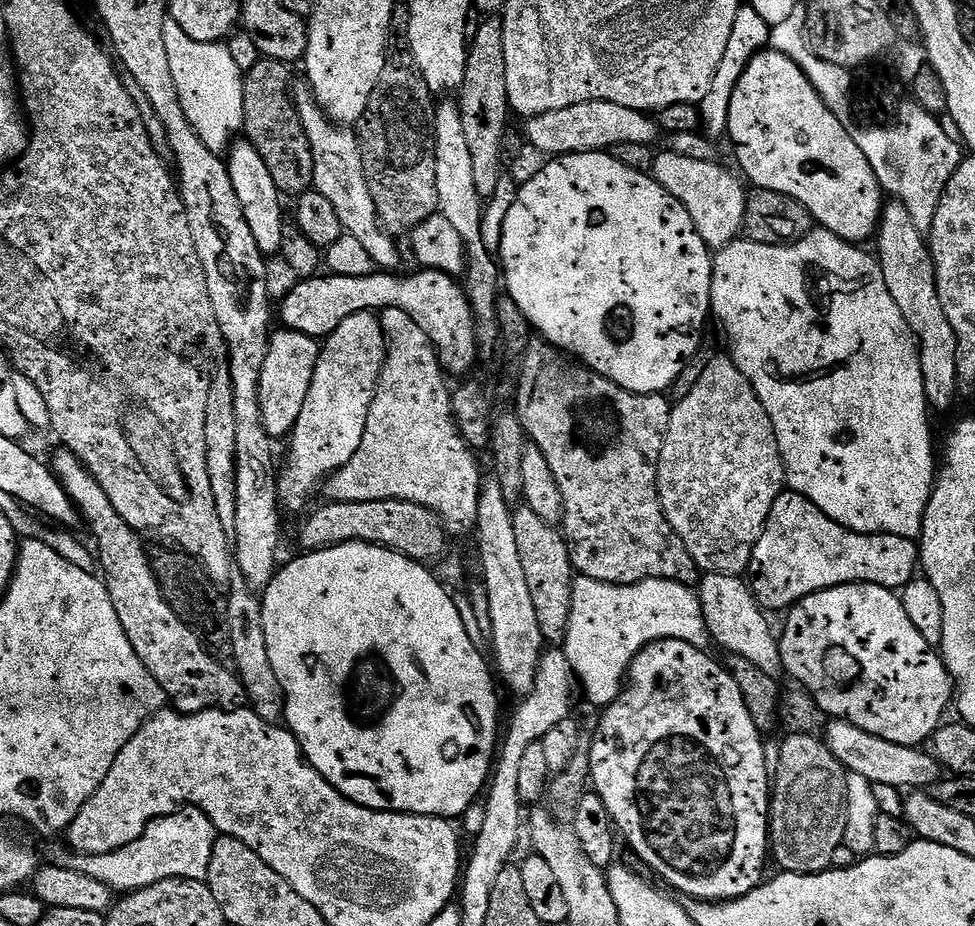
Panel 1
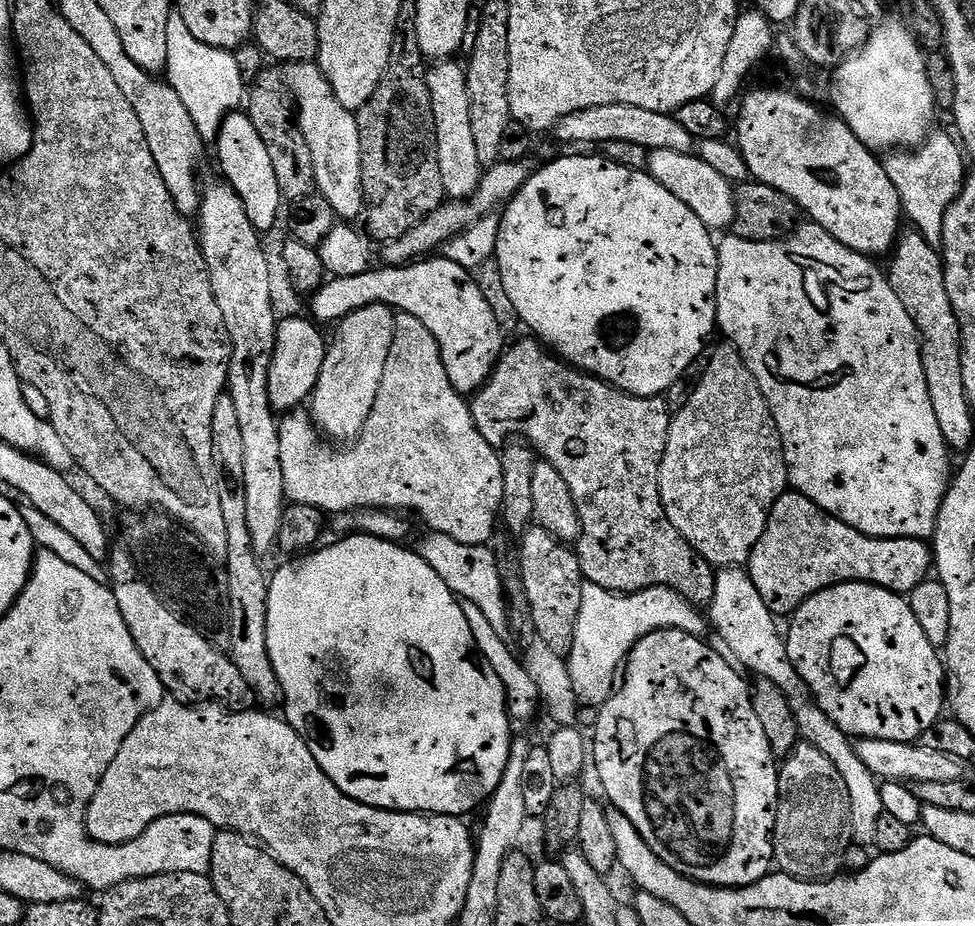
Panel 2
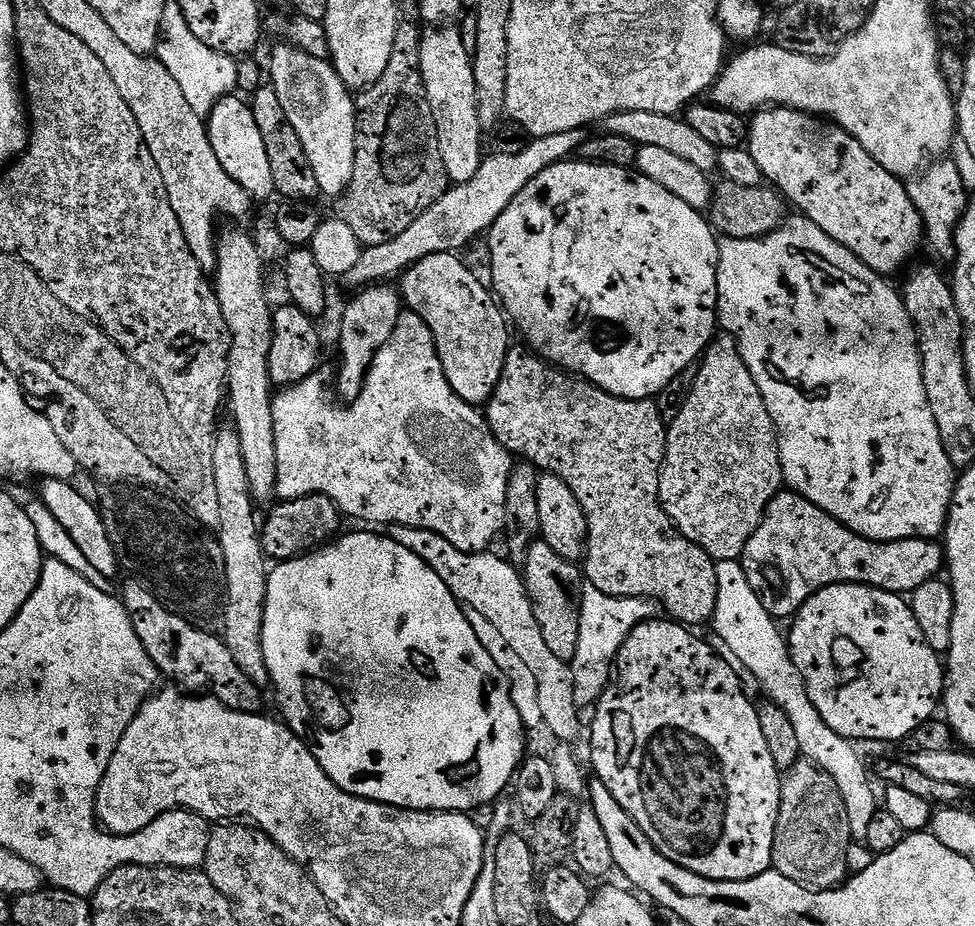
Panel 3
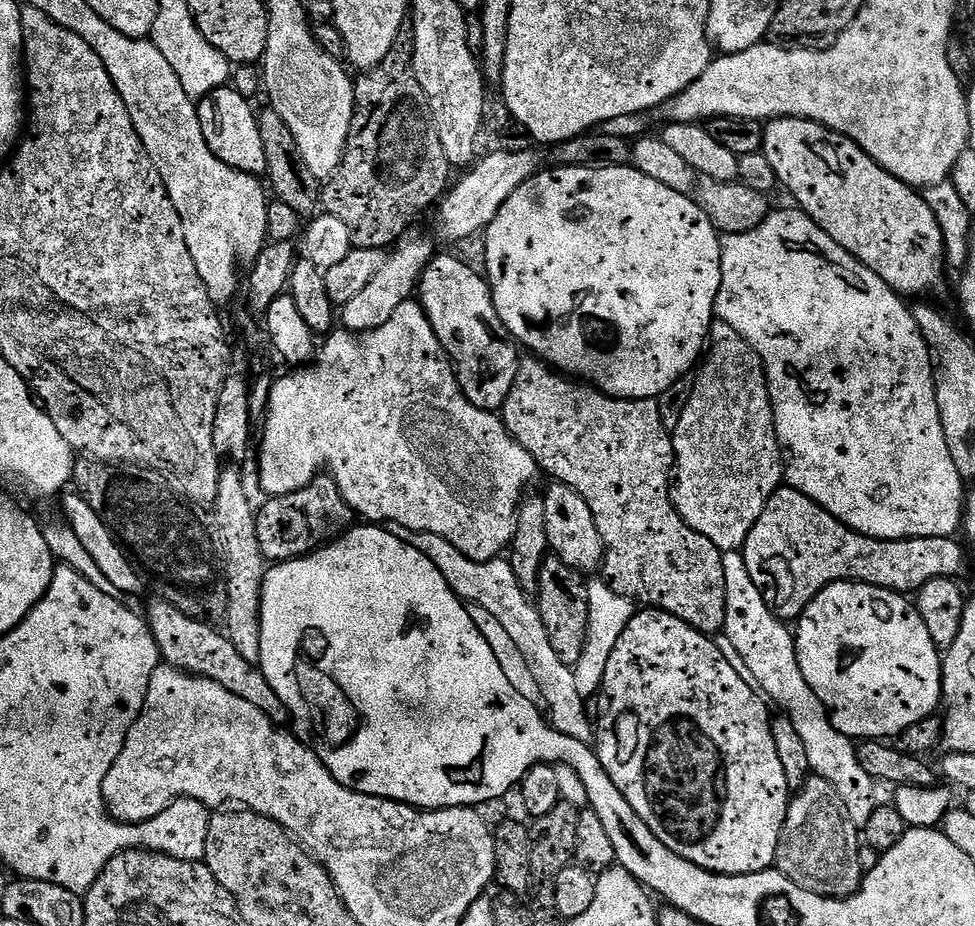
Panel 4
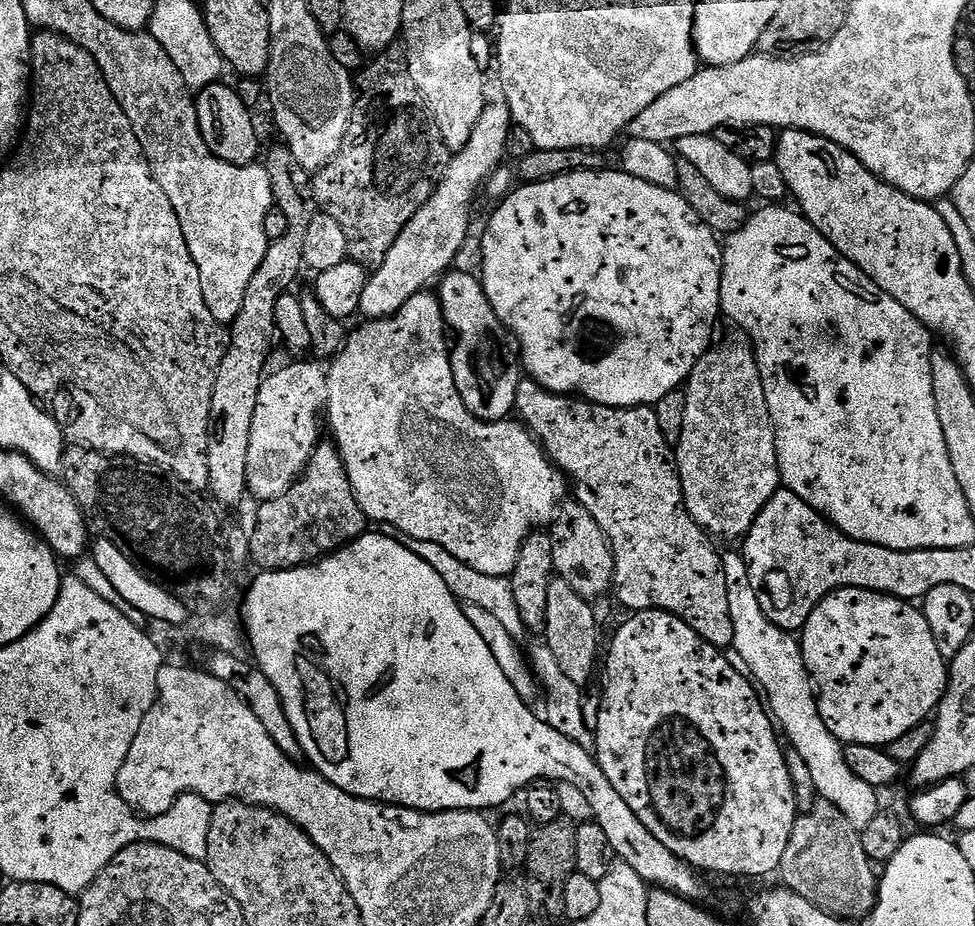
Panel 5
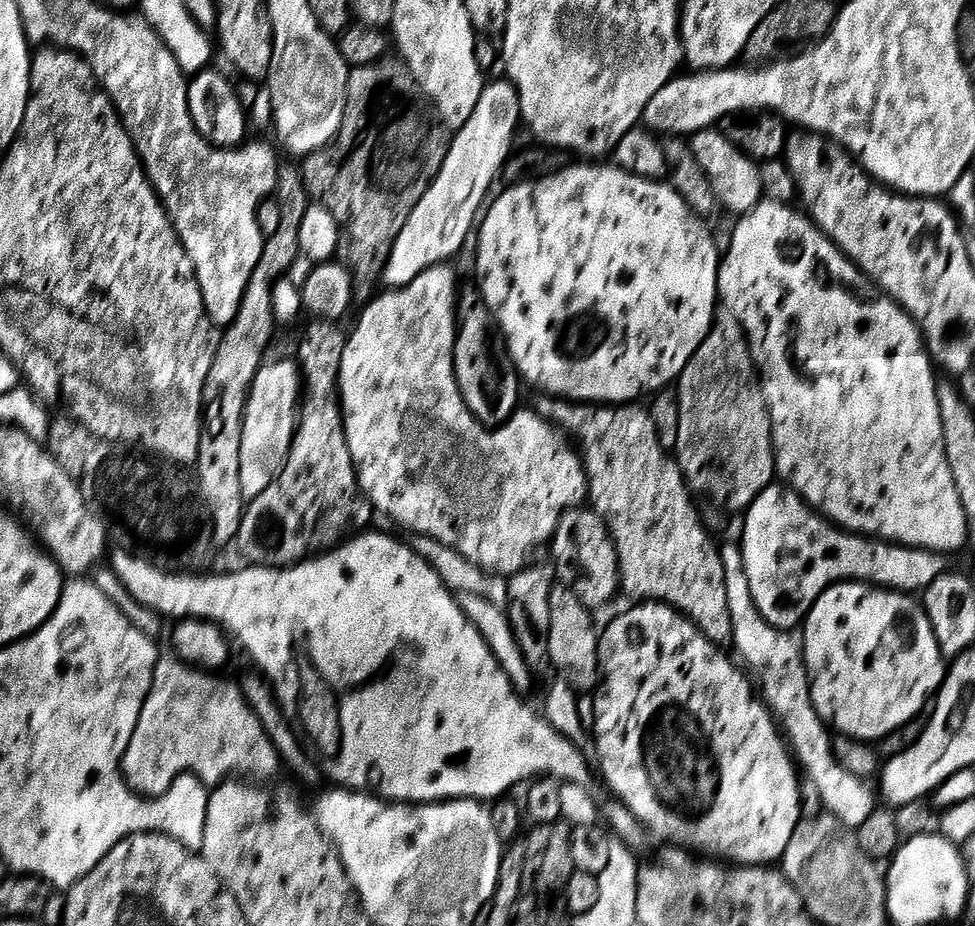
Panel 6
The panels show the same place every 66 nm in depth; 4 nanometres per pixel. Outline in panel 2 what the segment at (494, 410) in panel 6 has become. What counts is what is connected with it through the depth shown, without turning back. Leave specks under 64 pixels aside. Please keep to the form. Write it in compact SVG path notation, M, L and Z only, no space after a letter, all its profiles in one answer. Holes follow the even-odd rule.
M443 254L400 267L373 266L362 274L337 276L313 293L310 303L311 319L321 325L335 325L354 314L354 310L375 304L386 304L418 318L418 322L434 334L434 342L438 342L450 386L465 398L475 394L492 377L506 347L505 329L498 318L494 318L494 310L490 310L490 302L486 302L486 294L476 285L473 273Z

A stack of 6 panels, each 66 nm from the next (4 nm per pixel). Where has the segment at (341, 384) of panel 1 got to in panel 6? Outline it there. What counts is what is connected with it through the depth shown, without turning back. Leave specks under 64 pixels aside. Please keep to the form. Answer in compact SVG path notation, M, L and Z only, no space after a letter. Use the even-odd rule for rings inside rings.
M504 78L493 84L491 81L485 87L484 99L478 102L478 106L474 106L470 122L455 129L448 153L442 162L442 170L438 170L432 185L426 190L426 194L422 194L410 218L406 218L402 234L398 234L394 242L382 277L389 289L405 288L427 268L451 261L451 256L452 259L459 257L460 249L473 235L482 205L489 199L488 191L491 190L492 183L503 173L504 163L514 151L512 139L516 128L521 124L520 99L515 86Z

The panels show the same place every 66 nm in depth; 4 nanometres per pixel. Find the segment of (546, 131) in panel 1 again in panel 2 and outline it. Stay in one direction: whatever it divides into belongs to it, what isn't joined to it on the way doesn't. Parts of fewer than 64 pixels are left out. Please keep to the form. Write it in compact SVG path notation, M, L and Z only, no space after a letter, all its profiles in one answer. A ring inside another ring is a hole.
M594 106L590 110L578 110L562 118L554 129L554 135L564 144L596 144L606 142L634 142L637 146L646 146L649 152L654 150L678 150L692 152L694 141L690 134L676 120L675 115L654 110L642 110L638 106Z

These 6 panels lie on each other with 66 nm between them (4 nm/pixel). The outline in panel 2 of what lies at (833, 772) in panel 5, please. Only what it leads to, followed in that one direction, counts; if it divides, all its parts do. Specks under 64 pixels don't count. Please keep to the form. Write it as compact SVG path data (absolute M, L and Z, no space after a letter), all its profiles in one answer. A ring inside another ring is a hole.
M743 567L722 568L717 571L710 611L712 611L711 627L713 629L716 627L721 642L725 644L723 647L730 653L731 659L741 669L749 668L754 674L753 677L774 682L775 686L788 696L803 743L812 744L818 750L822 750L822 754L826 754L826 758L830 758L830 762L838 766L838 774L842 774L842 782L846 782L846 790L850 794L852 839L857 845L874 845L874 829L878 827L878 818L884 813L881 785L876 776L870 774L866 766L862 766L862 760L856 756L855 747L848 733L843 732L816 705L798 670L794 670L794 662L790 662L785 637L781 633L780 636L776 633L777 617L772 615L766 602L762 602L762 594L758 594L758 586L754 586L751 576Z

